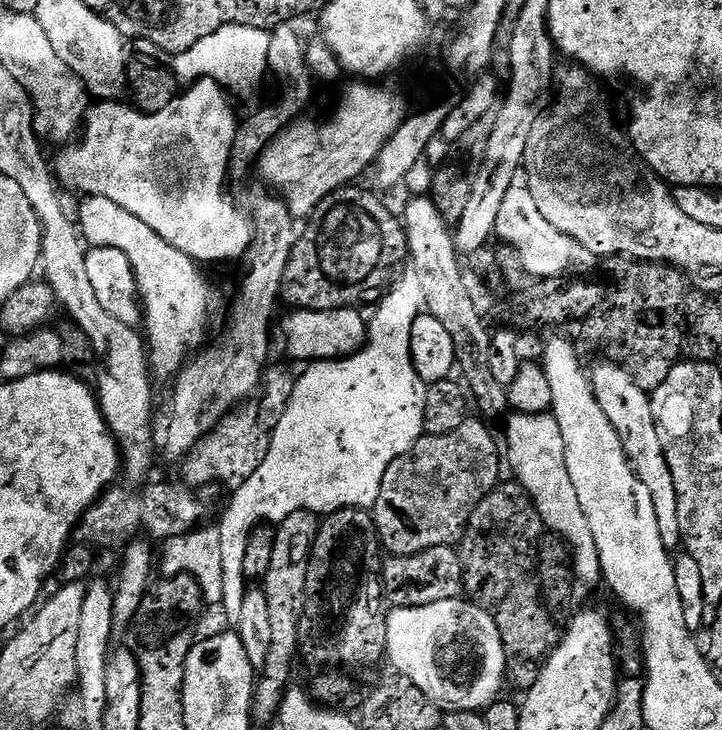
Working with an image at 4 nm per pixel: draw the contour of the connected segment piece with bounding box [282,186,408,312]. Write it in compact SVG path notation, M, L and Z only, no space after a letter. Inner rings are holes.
M345 186L336 192L332 192L328 197L316 207L316 211L312 213L310 219L307 221L305 232L302 231L297 235L296 245L290 254L290 262L286 266L286 274L284 275L284 287L282 289L283 299L289 300L293 305L291 306L296 310L307 310L310 312L329 312L330 310L338 310L339 308L355 308L359 309L361 305L376 306L380 301L387 296L391 290L391 286L386 286L386 290L382 290L382 294L376 292L366 292L360 288L336 288L334 280L328 276L328 272L324 272L320 256L316 256L316 246L318 246L318 230L322 226L324 216L330 212L330 206L334 206L338 200L348 200L348 202L358 202L358 206L362 206L364 210L372 212L374 216L378 216L378 220L382 220L382 230L388 232L386 240L396 242L396 250L408 250L408 235L404 233L404 226L399 215L396 216L375 196L376 192L369 190L366 194L360 194L360 186ZM396 234L396 240L394 240Z

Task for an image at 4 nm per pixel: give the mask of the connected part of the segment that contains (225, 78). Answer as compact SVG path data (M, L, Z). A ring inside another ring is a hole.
M223 24L218 31L210 34L210 38L202 38L194 46L190 46L190 50L175 53L172 69L176 72L177 81L182 84L193 84L198 80L210 79L218 81L228 90L234 88L242 92L254 92L264 78L267 79L271 41L271 33L267 29L242 26L241 24Z

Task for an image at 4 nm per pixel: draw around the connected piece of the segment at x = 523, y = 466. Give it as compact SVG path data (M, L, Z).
M516 412L507 417L508 452L506 460L512 463L515 483L528 491L538 514L542 518L545 529L555 534L563 543L567 544L572 553L572 567L576 570L577 581L584 584L600 584L602 573L600 570L600 555L598 542L594 542L594 533L590 530L590 522L586 518L586 510L582 510L582 502L578 500L578 490L570 480L570 470L566 468L566 446L562 442L562 430L558 426L556 417L548 412Z

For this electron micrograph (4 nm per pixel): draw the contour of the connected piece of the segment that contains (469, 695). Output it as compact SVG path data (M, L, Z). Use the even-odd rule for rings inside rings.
M464 598L454 600L443 600L442 602L430 602L426 606L406 606L405 608L392 608L388 614L388 625L386 626L386 638L388 639L387 663L392 663L399 675L405 676L410 682L414 682L414 686L418 686L418 690L422 690L422 694L426 694L426 698L430 698L435 704L439 704L445 713L450 712L480 712L490 707L495 700L501 699L500 692L506 688L506 677L508 674L508 663L506 662L506 650L502 642L502 634L496 625L496 617L487 607L481 606L475 602L469 602Z

